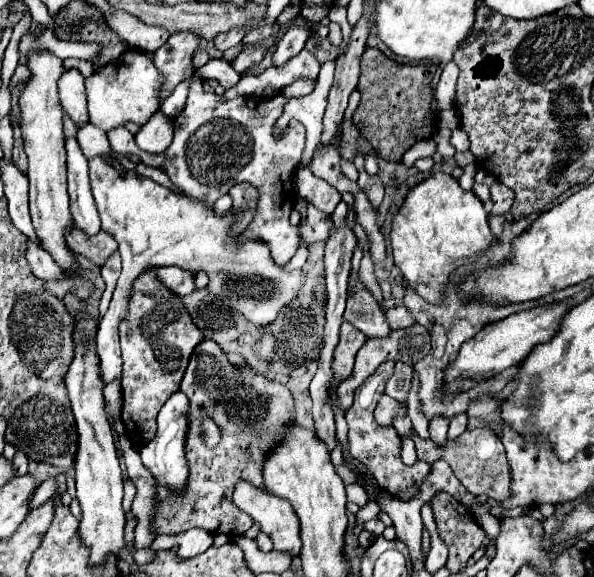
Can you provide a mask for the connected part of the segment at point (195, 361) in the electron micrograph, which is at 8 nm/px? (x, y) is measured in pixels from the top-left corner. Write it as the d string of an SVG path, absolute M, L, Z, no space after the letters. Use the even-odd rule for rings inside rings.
M204 340L202 344L198 344L198 348L194 350L194 356L190 358L190 364L186 368L186 374L182 378L180 390L190 398L190 430L188 430L188 438L186 438L186 456L188 456L188 462L190 462L190 480L188 480L186 492L182 496L178 496L176 512L172 510L172 500L176 496L168 496L168 492L162 486L158 486L158 506L160 504L164 506L164 514L160 516L156 532L176 536L176 534L180 534L184 530L190 530L190 528L204 528L210 534L242 536L254 524L254 520L246 512L242 512L236 504L232 504L234 486L236 486L238 480L248 480L256 488L262 488L262 490L266 488L264 478L262 478L264 460L282 442L286 426L294 424L294 414L296 412L294 412L294 408L288 412L288 406L286 406L286 404L292 404L292 402L282 402L282 398L292 398L292 394L286 386L264 378L262 374L258 374L250 366L244 368L244 370L234 366L214 340ZM206 416L210 416L222 432L222 440L214 448L208 448L202 440L200 424Z

